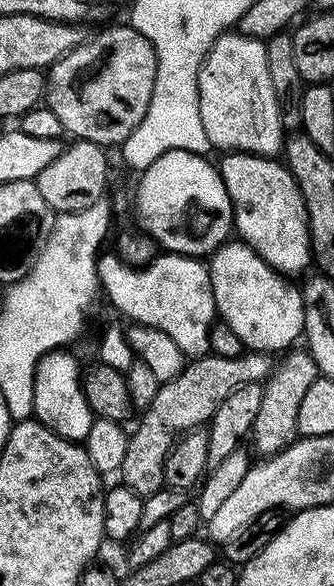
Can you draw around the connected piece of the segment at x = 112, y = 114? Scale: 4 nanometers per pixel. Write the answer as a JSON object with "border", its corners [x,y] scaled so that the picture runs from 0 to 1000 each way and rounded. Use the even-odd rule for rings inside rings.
{"border":[[[368,41],[368,44],[344,44],[308,53],[302,58],[278,63],[272,68],[246,70],[222,80],[207,90],[192,92],[174,104],[156,108],[141,123],[141,138],[135,143],[135,177],[147,189],[174,205],[180,217],[201,227],[213,229],[210,234],[237,237],[240,241],[260,241],[290,244],[293,249],[311,253],[335,253],[332,249],[365,247],[386,230],[416,215],[422,205],[434,201],[434,191],[443,189],[449,171],[455,171],[458,143],[464,142],[464,119],[467,119],[467,92],[452,78],[452,72],[440,65],[422,61],[389,43]]]}

